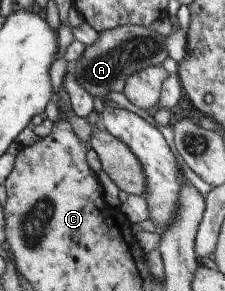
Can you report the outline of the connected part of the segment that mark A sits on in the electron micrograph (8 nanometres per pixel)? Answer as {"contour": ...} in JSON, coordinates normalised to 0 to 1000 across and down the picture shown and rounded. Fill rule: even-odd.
{"contour":[[[551,86],[471,110],[440,110],[436,137],[409,158],[382,155],[373,186],[338,210],[311,210],[298,241],[338,282],[413,337],[480,347],[489,316],[547,316],[560,275],[636,234],[720,223],[747,196],[742,127],[693,110],[676,89]]]}

